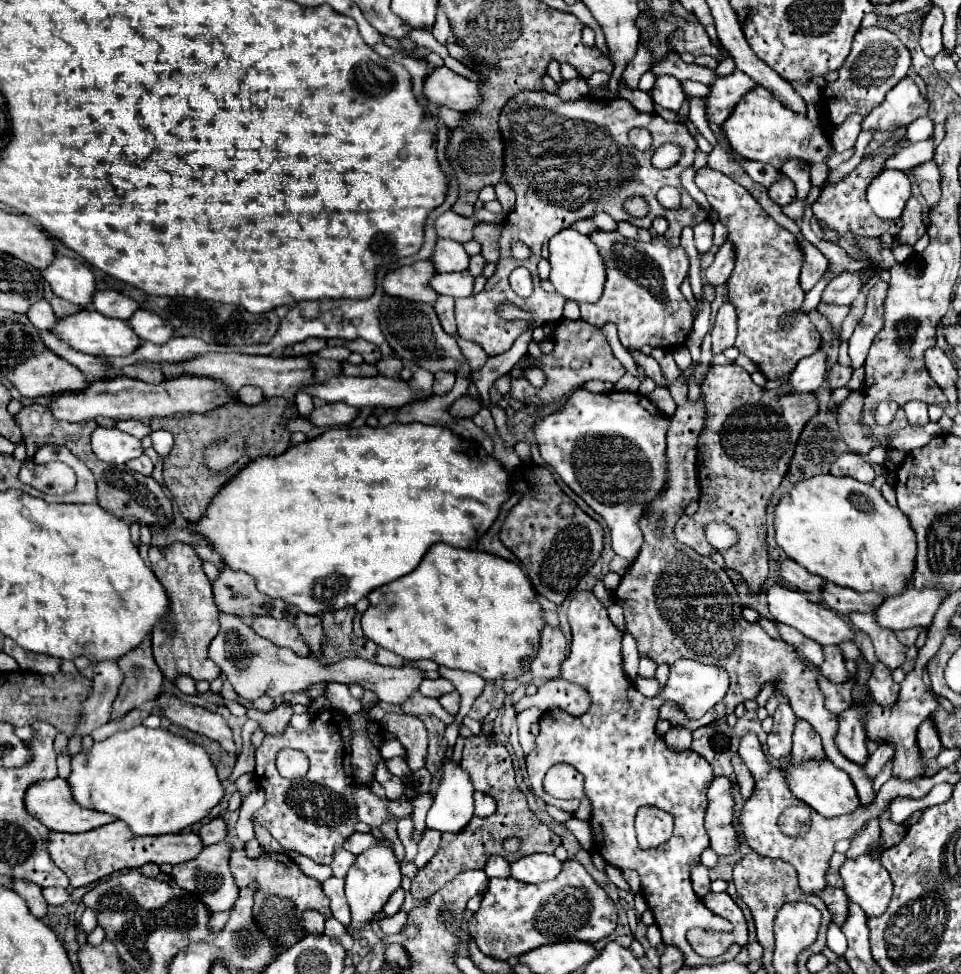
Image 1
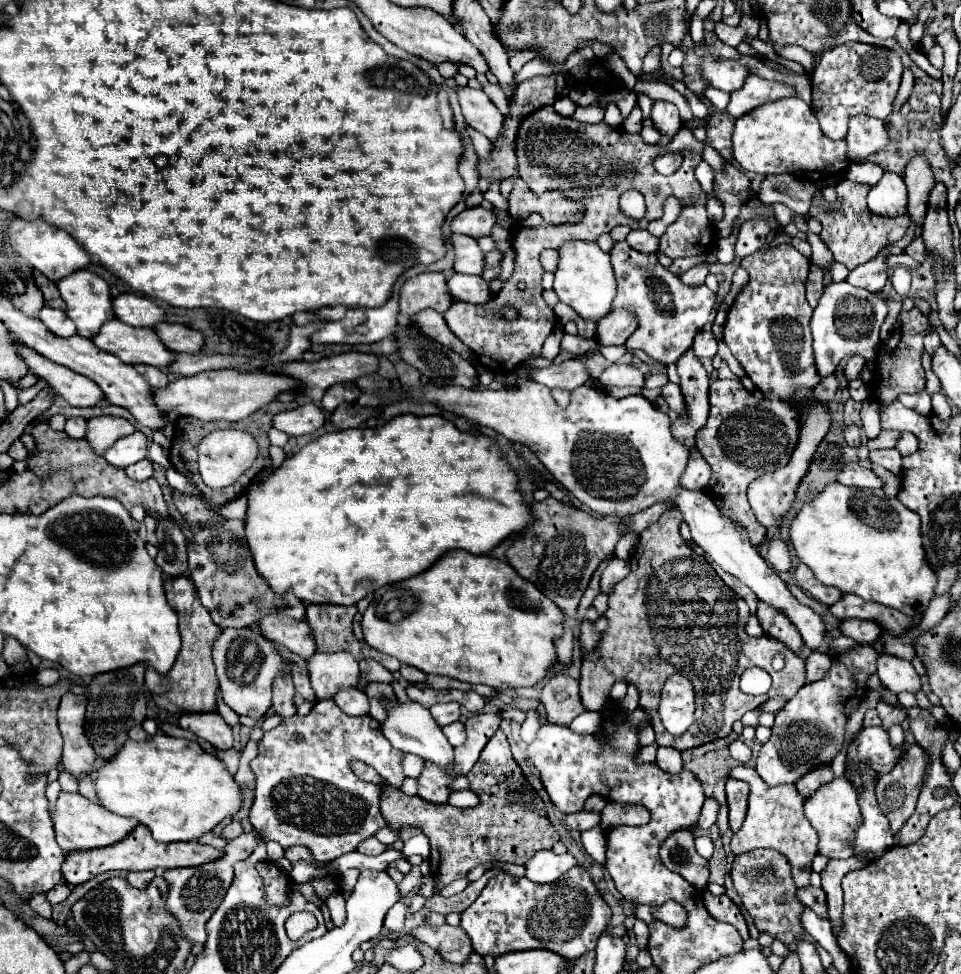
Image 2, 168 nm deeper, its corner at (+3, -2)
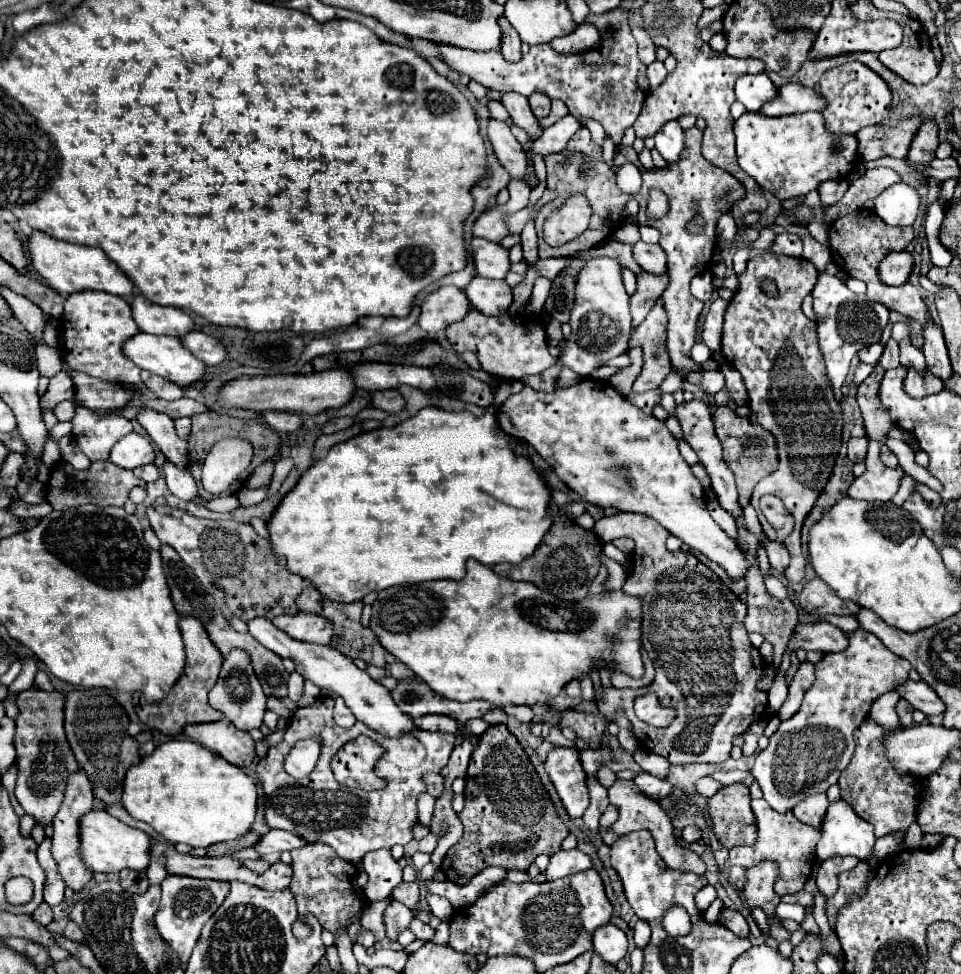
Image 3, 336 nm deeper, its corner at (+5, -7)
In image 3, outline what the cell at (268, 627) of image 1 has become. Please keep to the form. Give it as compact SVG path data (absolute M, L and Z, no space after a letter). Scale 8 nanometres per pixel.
M297 613L295 617L279 615L271 621L277 629L285 631L289 637L305 643L317 643L317 645L329 645L333 635L333 625L323 617L311 615L311 613Z

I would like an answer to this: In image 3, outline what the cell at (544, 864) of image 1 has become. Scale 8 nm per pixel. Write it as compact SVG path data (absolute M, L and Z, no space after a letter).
M571 849L571 851L557 851L551 855L547 869L543 871L547 881L555 881L555 879L563 879L567 875L591 869L591 859L589 855L585 855L579 849Z

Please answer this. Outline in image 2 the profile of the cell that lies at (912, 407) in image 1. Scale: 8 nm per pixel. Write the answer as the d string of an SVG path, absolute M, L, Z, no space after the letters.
M927 390L917 392L917 394L901 394L899 400L907 406L913 408L917 412L931 412L931 396Z

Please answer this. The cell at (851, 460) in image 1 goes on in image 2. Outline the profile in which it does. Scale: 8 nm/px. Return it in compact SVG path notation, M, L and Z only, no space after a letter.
M851 462L845 465L839 482L845 486L856 486L857 488L883 488L883 480L871 469L861 467Z

